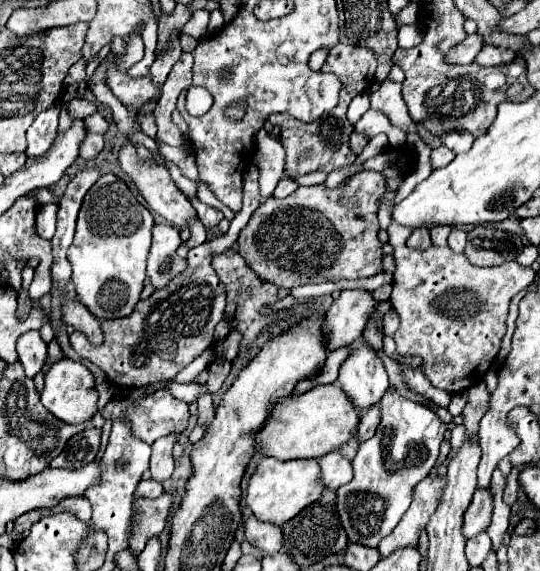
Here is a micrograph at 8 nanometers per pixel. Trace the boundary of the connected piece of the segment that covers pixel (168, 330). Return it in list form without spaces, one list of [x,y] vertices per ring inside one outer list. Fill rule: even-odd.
[[[251,165],[243,177],[243,209],[231,221],[229,233],[193,247],[187,257],[189,269],[183,275],[177,275],[167,289],[159,289],[149,299],[139,301],[135,311],[127,319],[101,321],[105,333],[103,345],[91,347],[89,339],[83,333],[75,331],[71,345],[79,353],[79,357],[95,363],[115,385],[135,389],[147,387],[155,381],[175,379],[175,375],[185,365],[189,365],[213,343],[215,325],[223,319],[225,313],[225,287],[215,275],[211,259],[213,253],[225,253],[229,247],[233,247],[239,231],[247,225],[251,213],[261,205],[257,177],[259,171],[255,165]]]

